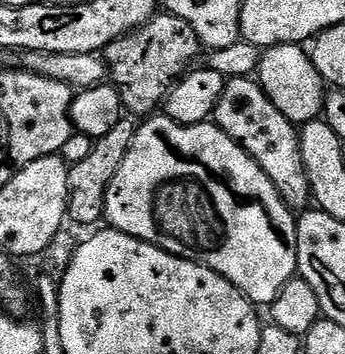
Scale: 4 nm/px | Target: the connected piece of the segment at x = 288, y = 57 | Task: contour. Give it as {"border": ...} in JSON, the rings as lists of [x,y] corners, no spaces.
{"border":[[[300,44],[273,45],[260,54],[260,61],[255,72],[261,89],[287,115],[287,119],[300,127],[306,121],[316,121],[322,116],[325,107],[327,84],[316,70],[310,54]]]}

